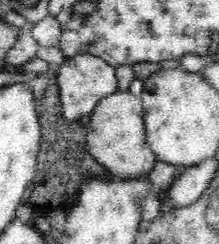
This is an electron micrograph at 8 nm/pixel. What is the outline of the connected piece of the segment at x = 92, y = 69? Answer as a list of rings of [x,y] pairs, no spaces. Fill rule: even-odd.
[[[78,54],[59,65],[56,74],[56,85],[59,89],[63,116],[67,122],[75,122],[84,116],[91,115],[99,100],[118,91],[115,69],[98,56]]]

